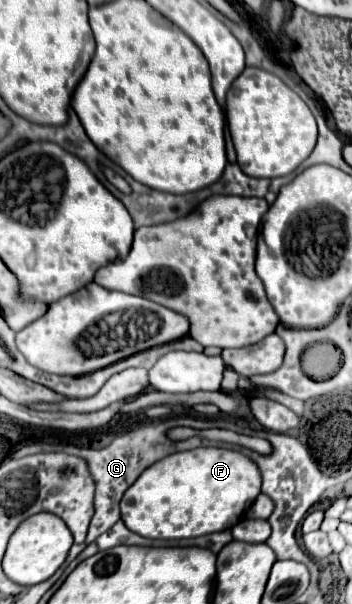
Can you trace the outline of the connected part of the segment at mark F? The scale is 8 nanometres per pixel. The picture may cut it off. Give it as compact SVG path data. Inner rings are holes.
M223 448L175 452L143 472L131 492L123 494L121 520L131 532L151 540L197 538L235 526L259 492L259 468L241 452Z

